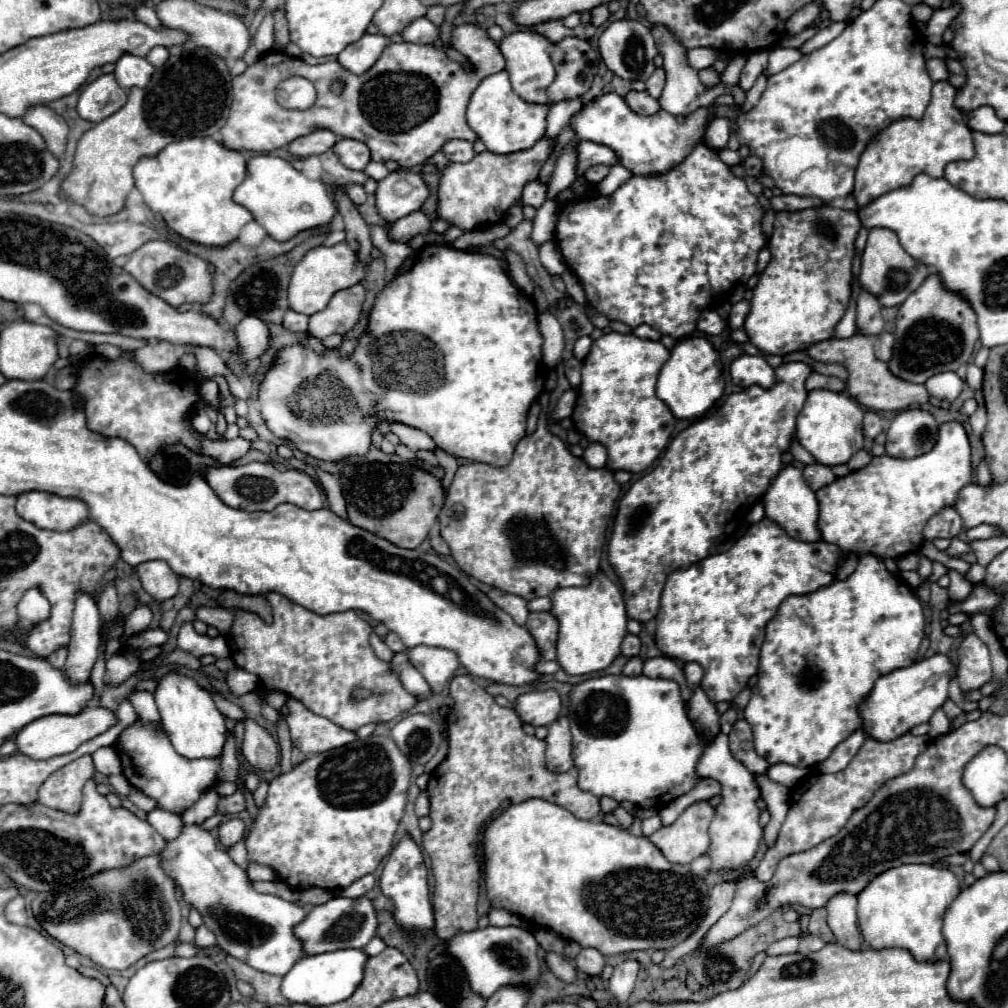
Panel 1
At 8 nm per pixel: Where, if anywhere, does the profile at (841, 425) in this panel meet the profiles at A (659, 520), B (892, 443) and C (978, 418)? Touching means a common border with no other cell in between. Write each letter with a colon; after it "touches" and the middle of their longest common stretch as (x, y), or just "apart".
A: touches (798, 414)
B: apart
C: apart

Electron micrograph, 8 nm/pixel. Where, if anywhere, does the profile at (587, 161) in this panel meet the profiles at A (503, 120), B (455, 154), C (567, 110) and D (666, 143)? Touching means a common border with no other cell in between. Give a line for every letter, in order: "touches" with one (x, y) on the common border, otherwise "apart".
A: apart
B: apart
C: apart
D: touches (602, 145)

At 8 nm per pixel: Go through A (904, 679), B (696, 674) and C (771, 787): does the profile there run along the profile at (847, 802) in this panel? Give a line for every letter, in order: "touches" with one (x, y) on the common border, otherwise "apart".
A: touches (886, 741)
B: apart
C: touches (780, 826)

